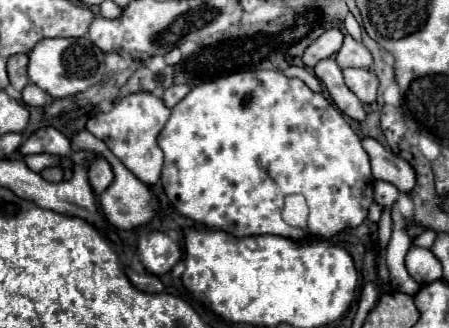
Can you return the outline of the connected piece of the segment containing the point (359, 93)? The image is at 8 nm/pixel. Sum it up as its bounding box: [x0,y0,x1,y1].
[343,68,379,104]

